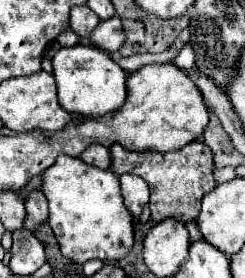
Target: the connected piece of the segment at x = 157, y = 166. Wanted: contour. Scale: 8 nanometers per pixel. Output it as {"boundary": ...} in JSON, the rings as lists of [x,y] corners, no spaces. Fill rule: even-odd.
{"boundary":[[[194,141],[184,145],[180,151],[170,153],[150,153],[150,151],[126,151],[122,145],[112,145],[112,171],[116,175],[120,173],[132,173],[142,177],[150,187],[150,219],[154,223],[174,217],[182,223],[196,221],[200,215],[200,201],[206,193],[210,193],[216,187],[214,179],[214,159],[208,145]]]}

